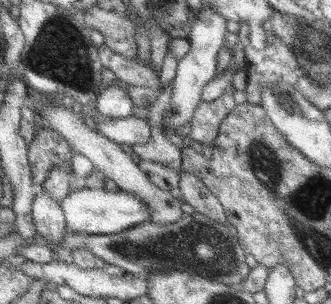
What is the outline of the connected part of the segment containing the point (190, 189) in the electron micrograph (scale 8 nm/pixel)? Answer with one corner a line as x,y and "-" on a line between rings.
183,171
178,173
178,191
184,203
190,205
195,213
203,215
212,221
226,224
226,218
216,197
197,179

